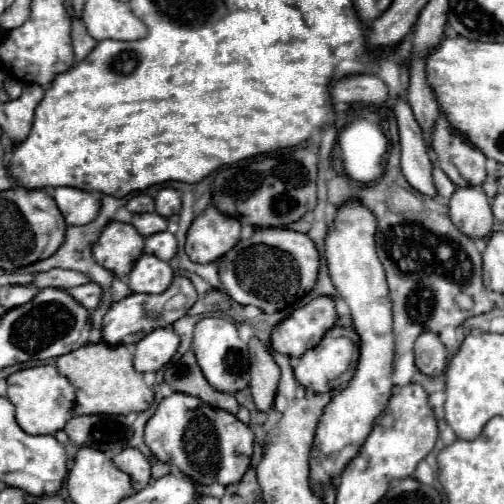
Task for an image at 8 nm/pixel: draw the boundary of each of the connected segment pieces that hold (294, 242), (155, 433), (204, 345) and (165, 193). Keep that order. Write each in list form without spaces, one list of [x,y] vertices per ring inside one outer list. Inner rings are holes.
[[[256,229],[246,241],[232,247],[216,261],[226,293],[240,305],[254,305],[264,313],[276,313],[308,295],[318,279],[320,257],[314,241],[292,229]]]
[[[174,393],[158,405],[154,415],[146,423],[144,431],[144,443],[150,447],[154,457],[162,463],[178,467],[178,471],[186,477],[190,477],[196,485],[210,485],[210,483],[220,483],[220,485],[234,485],[242,479],[242,475],[250,469],[250,459],[254,453],[254,433],[250,431],[248,425],[238,421],[232,413],[210,407],[208,403],[202,403],[202,399],[194,399],[192,395],[182,395]]]
[[[206,317],[196,323],[192,349],[196,353],[196,361],[206,375],[206,381],[224,393],[236,393],[248,387],[248,347],[238,337],[236,325],[224,317]]]
[[[162,189],[156,195],[156,213],[162,217],[172,217],[180,211],[180,193],[176,189]]]

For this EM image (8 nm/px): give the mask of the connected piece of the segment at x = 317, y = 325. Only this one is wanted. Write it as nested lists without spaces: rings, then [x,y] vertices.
[[[316,297],[302,309],[296,309],[290,317],[280,321],[272,335],[270,345],[276,353],[288,357],[300,357],[310,347],[316,347],[324,333],[336,323],[336,299]]]

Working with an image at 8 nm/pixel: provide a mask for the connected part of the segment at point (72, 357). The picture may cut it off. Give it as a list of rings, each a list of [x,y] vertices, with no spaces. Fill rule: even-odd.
[[[106,343],[82,345],[58,357],[58,371],[76,389],[76,415],[128,415],[132,411],[146,411],[154,401],[154,391],[144,383],[144,375],[132,367],[134,345],[110,347]]]

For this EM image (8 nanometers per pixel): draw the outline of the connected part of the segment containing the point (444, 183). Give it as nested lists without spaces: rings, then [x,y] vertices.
[[[434,169],[432,177],[434,177],[434,185],[436,185],[436,191],[438,191],[438,197],[444,199],[444,201],[448,201],[450,195],[454,193],[454,189],[456,189],[454,183],[446,177],[446,173],[442,169]]]

